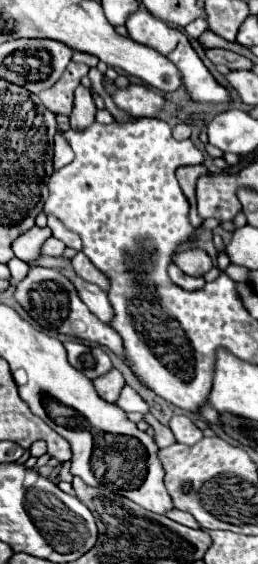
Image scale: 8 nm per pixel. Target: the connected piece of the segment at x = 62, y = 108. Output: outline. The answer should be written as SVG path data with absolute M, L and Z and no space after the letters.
M69 62L59 82L51 90L43 90L43 94L39 94L39 100L53 114L69 116L73 108L73 92L81 84L83 76L87 76L87 66L79 62Z

